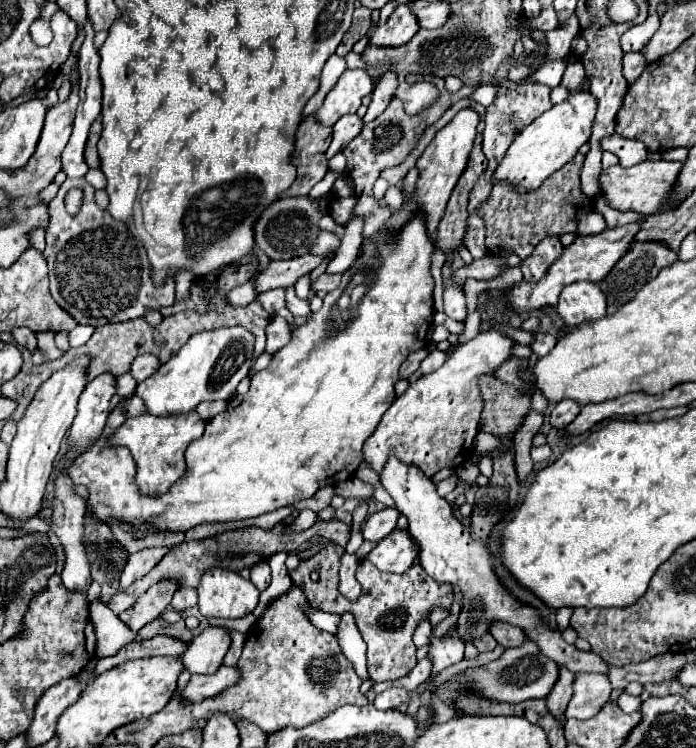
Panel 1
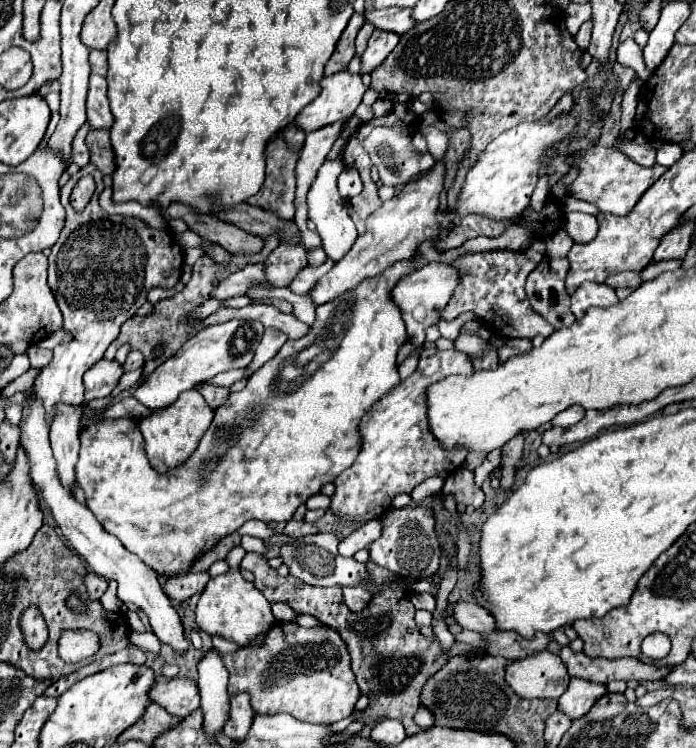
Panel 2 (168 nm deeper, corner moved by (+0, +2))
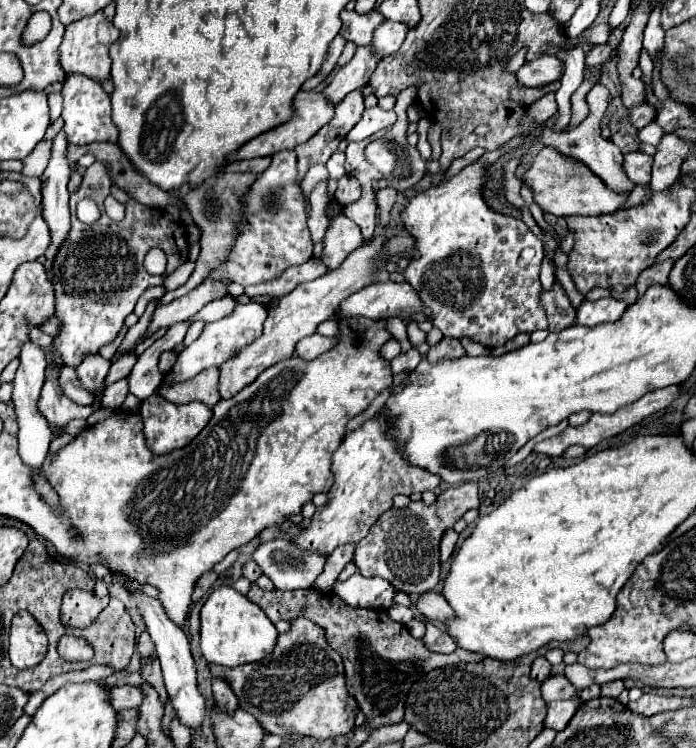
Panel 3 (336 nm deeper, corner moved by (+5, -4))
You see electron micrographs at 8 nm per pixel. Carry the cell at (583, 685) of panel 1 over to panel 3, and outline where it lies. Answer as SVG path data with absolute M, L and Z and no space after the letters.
M569 699L569 701L553 701L547 705L547 717L545 717L545 727L561 731L569 719L573 717L573 711L577 711L579 699Z

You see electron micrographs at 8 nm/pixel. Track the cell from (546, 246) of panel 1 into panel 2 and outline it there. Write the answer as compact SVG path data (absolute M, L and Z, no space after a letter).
M544 259L526 279L526 297L536 313L540 313L554 329L570 327L574 323L574 315L570 313L570 295L564 289L564 277L568 271L568 259Z

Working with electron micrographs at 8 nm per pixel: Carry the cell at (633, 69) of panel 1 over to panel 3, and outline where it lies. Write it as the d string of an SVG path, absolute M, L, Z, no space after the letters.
M629 153L625 155L625 173L635 185L649 185L651 181L653 157L647 153Z

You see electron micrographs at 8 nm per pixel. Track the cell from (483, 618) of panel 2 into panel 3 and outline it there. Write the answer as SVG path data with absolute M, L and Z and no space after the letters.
M427 591L419 595L415 601L415 607L423 617L431 621L445 621L449 619L449 615L453 615L453 609L449 607L449 603L445 603L445 599L435 591Z

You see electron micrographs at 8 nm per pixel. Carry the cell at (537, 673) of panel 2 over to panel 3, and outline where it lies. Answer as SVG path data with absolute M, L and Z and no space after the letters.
M551 675L547 681L543 681L541 691L543 691L543 699L547 703L559 701L559 699L575 699L575 697L579 697L579 691L563 675Z

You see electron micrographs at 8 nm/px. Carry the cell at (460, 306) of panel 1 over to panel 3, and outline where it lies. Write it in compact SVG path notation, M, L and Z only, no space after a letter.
M479 161L467 165L441 185L431 185L427 191L415 195L401 213L403 227L415 239L419 257L413 257L403 271L405 281L417 291L421 303L431 309L433 327L445 337L471 337L485 347L505 345L519 333L533 333L547 329L545 307L541 305L541 261L545 257L543 243L519 219L505 217L489 209L481 195L485 167Z

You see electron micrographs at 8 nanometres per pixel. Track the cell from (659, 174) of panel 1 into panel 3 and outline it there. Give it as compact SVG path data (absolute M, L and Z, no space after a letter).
M545 147L541 149L533 161L527 165L525 173L521 175L523 185L531 187L533 201L545 211L555 217L569 217L569 215L603 215L609 211L617 211L621 203L625 203L625 195L609 191L597 175L593 175L583 163L561 157L561 153Z

